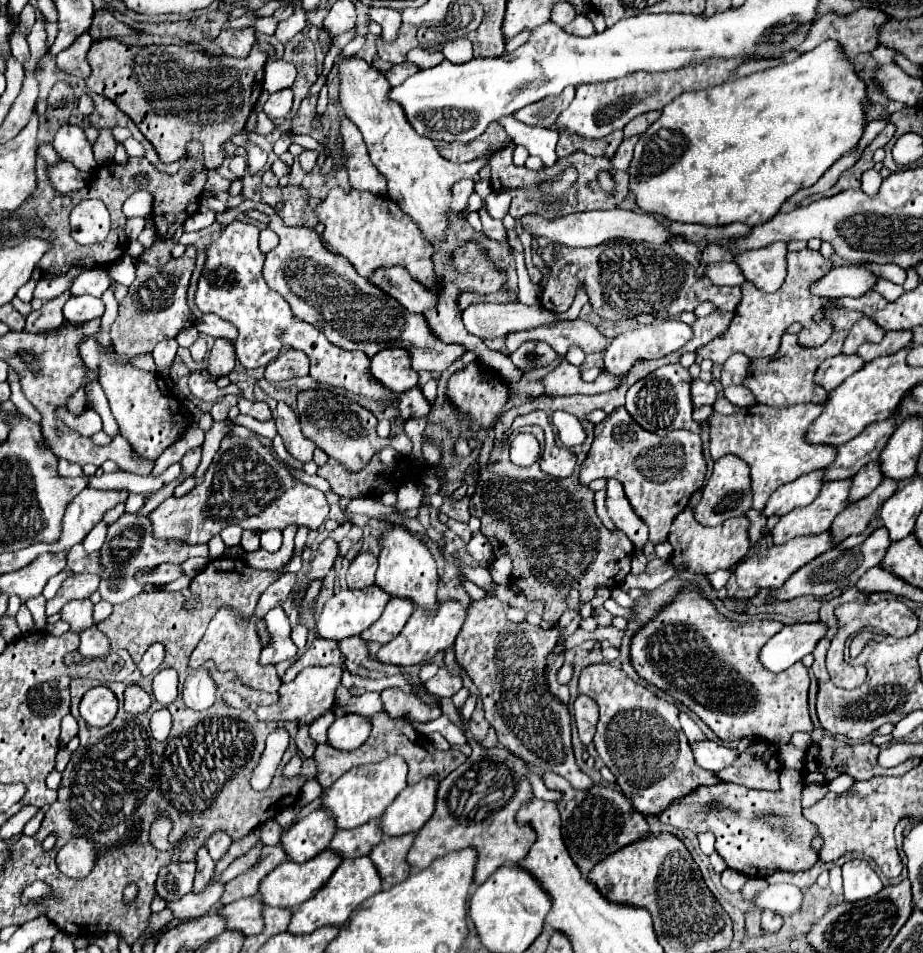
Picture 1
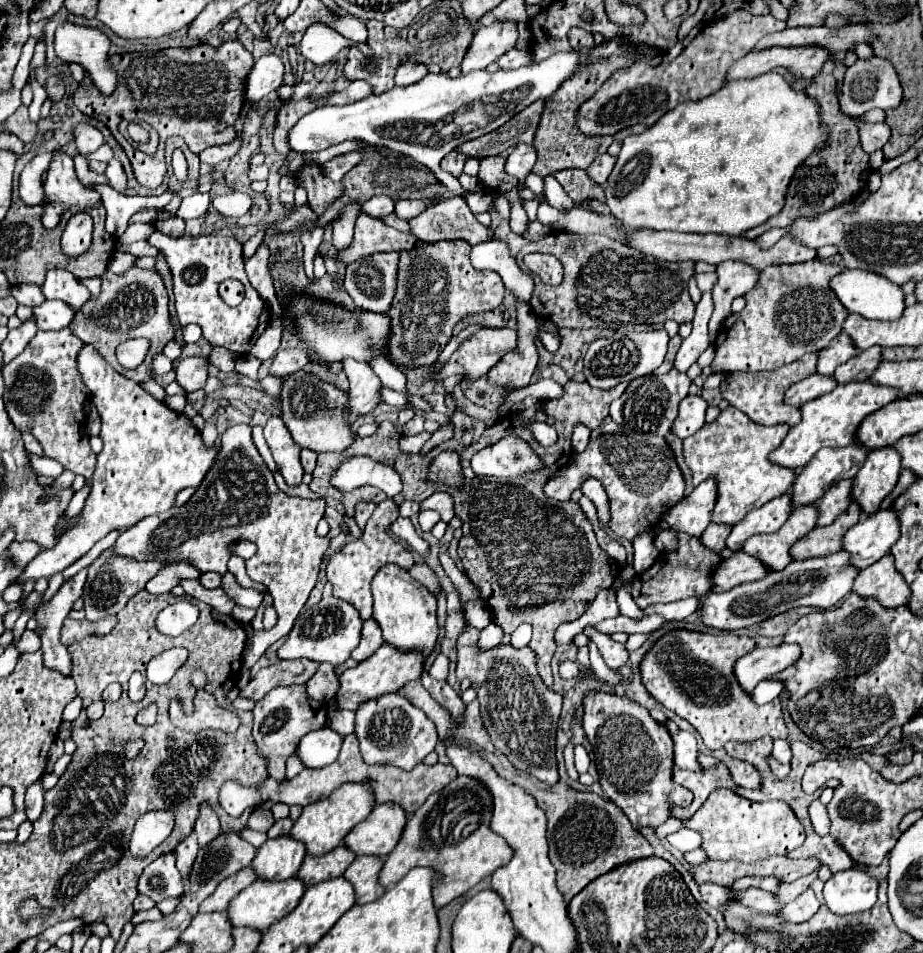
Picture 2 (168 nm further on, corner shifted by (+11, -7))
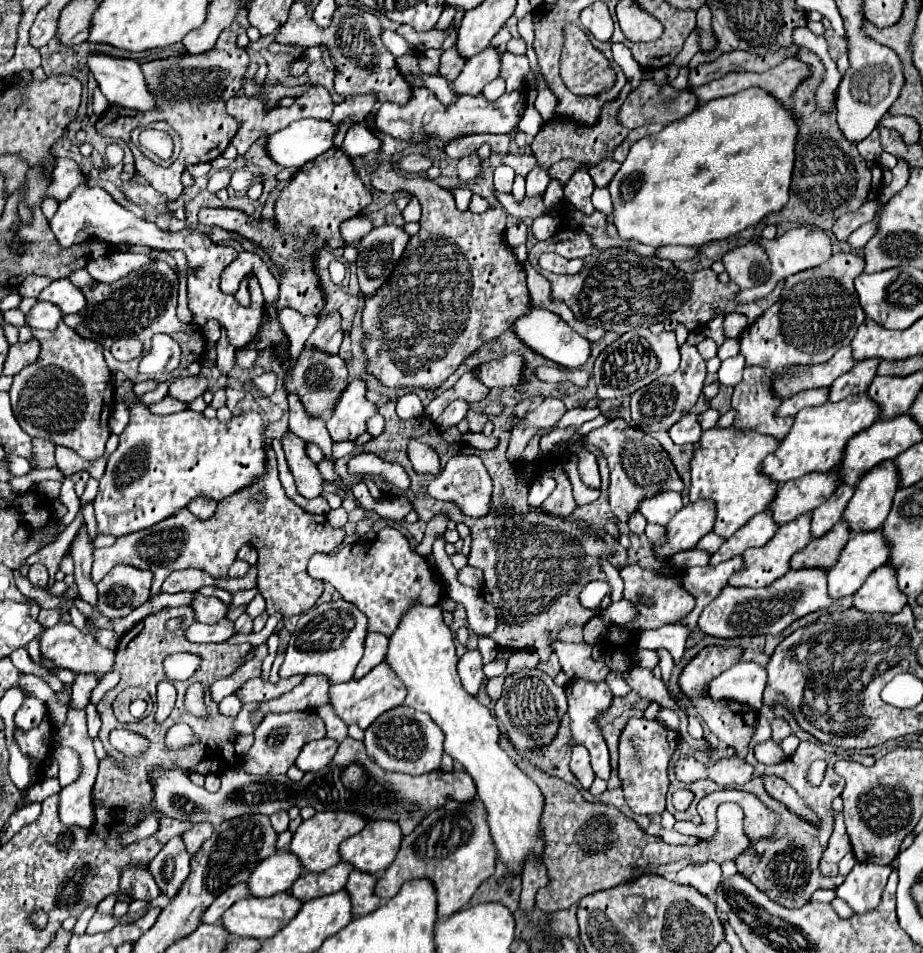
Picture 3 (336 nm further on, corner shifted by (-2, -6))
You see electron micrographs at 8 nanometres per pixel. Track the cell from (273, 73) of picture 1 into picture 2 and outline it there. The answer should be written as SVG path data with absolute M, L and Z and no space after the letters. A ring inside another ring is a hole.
M266 54L260 60L256 60L254 68L248 74L248 102L256 104L266 94L280 88L284 76L284 66L276 54Z

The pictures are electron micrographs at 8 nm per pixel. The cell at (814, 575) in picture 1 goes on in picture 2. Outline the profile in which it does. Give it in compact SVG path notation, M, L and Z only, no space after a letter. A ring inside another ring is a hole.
M846 550L824 558L808 558L802 562L794 560L784 570L768 574L764 580L748 582L722 594L708 594L708 598L704 598L702 602L702 622L718 630L738 630L758 624L770 616L782 614L796 606L832 608L840 598L852 592L856 576L858 570L850 566L850 554L846 554Z

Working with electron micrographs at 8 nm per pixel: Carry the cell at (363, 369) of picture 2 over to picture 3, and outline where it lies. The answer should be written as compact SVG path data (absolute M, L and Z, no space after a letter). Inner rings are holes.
M355 379L341 393L331 417L327 419L331 441L355 441L365 433L365 421L377 413L375 403L365 399L365 391L365 383Z

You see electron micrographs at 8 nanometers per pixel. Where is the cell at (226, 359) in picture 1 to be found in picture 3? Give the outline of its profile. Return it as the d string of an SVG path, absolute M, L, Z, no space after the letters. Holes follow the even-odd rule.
M197 375L197 377L179 377L179 379L171 381L167 395L177 399L177 401L189 403L195 397L203 395L205 389L207 389L207 379L203 375Z

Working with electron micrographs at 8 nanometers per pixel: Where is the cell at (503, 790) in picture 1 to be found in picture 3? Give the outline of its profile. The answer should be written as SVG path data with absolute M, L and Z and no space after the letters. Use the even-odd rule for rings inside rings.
M479 799L471 801L471 803L457 803L457 801L447 801L445 807L437 809L435 813L427 815L423 819L423 823L419 825L419 829L415 829L411 835L403 837L401 841L401 849L395 857L395 861L383 871L383 877L377 879L375 885L375 895L379 895L381 899L391 899L397 895L397 891L401 889L401 885L405 881L411 879L429 879L435 885L435 893L437 893L437 915L439 917L449 917L457 911L461 911L469 899L473 897L473 893L477 891L477 887L491 877L495 871L495 845L487 827L487 819L485 819L485 807Z

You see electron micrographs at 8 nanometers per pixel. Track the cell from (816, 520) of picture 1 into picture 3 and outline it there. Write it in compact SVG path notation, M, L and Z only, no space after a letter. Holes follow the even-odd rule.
M803 515L795 521L791 521L789 525L781 525L781 529L777 529L777 533L773 535L773 539L757 549L747 549L747 553L743 553L743 569L735 575L731 575L729 585L733 587L767 587L771 585L775 579L783 577L791 567L789 567L789 559L793 553L797 553L799 549L803 549L807 543L811 541L811 517Z

